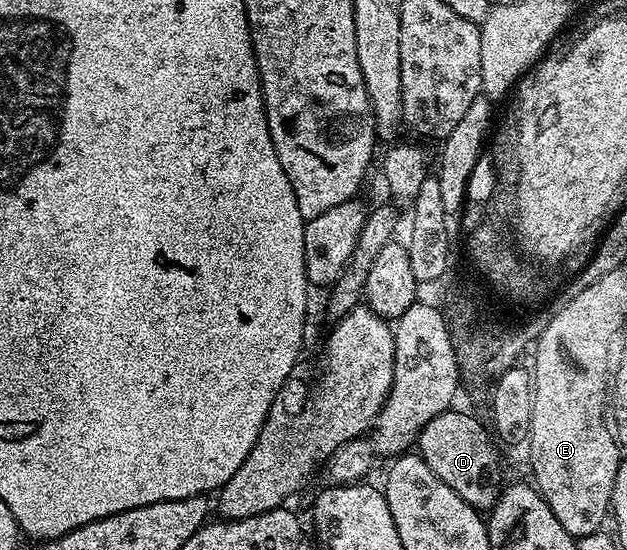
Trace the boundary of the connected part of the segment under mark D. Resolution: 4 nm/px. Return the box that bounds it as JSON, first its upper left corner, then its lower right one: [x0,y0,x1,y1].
[415,410,503,510]

